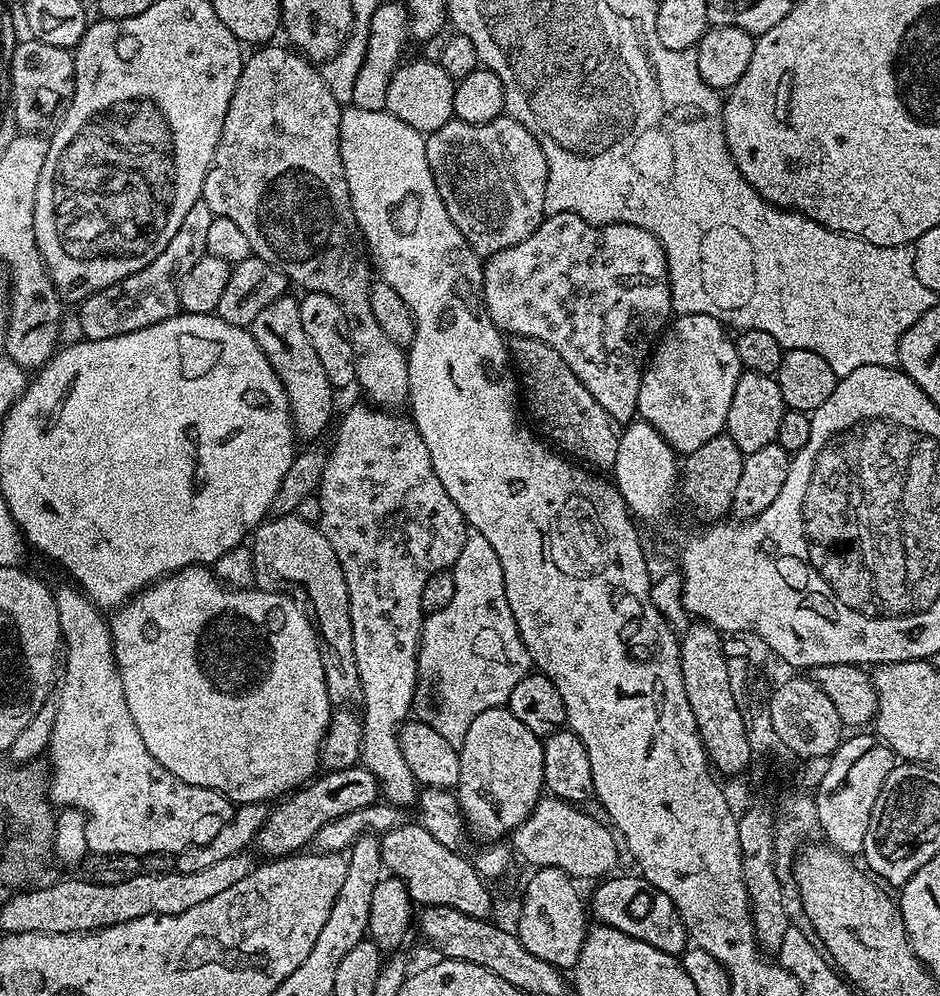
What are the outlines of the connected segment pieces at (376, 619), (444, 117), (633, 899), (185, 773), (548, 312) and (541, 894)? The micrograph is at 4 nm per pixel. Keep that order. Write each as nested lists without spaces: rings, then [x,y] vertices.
[[[371,403],[356,404],[340,420],[340,429],[336,432],[336,441],[332,444],[332,453],[329,451],[324,463],[324,473],[320,483],[319,498],[322,506],[320,532],[334,546],[334,554],[338,554],[338,566],[342,566],[342,575],[346,577],[346,590],[350,594],[350,622],[354,630],[355,664],[358,666],[361,701],[364,700],[364,712],[362,711],[363,746],[360,752],[361,765],[374,774],[380,782],[380,790],[383,799],[396,807],[408,808],[415,805],[418,800],[418,785],[402,755],[399,731],[400,727],[411,715],[410,710],[416,696],[418,678],[420,679],[419,651],[420,651],[420,626],[424,623],[425,613],[422,610],[422,586],[436,572],[451,569],[455,564],[458,554],[462,554],[462,546],[466,546],[466,538],[470,531],[467,520],[464,519],[462,510],[446,494],[446,486],[438,482],[438,474],[434,474],[430,462],[430,450],[426,450],[426,442],[422,442],[422,434],[418,434],[415,424],[407,415],[396,416],[395,411],[385,410],[373,406]]]
[[[435,59],[412,60],[401,63],[390,78],[386,90],[386,111],[394,118],[402,118],[406,126],[425,134],[449,124],[454,118],[454,94],[457,81]]]
[[[639,874],[633,876],[609,875],[595,885],[590,896],[590,912],[599,923],[610,926],[614,930],[622,930],[622,934],[630,934],[630,938],[638,938],[666,954],[679,957],[689,947],[688,931],[674,906],[670,902],[670,894],[662,894],[658,886]]]
[[[193,566],[174,572],[171,576],[161,576],[156,583],[136,593],[128,603],[120,605],[110,616],[112,649],[120,668],[126,706],[130,706],[130,715],[134,718],[134,726],[138,726],[138,734],[142,734],[142,742],[146,742],[146,750],[150,750],[157,762],[182,782],[218,790],[236,806],[269,802],[279,792],[288,794],[307,785],[317,775],[316,764],[318,768],[322,760],[324,737],[328,734],[328,724],[332,721],[334,711],[326,688],[326,656],[309,613],[303,607],[300,609],[290,597],[288,592],[230,588],[217,580],[211,567]]]
[[[563,212],[553,216],[545,215],[544,219],[530,234],[530,238],[522,238],[518,246],[510,246],[506,250],[498,250],[498,254],[487,257],[484,265],[484,306],[488,309],[488,316],[495,323],[501,333],[509,337],[525,336],[530,339],[538,339],[553,347],[562,356],[563,361],[578,376],[582,385],[586,386],[595,401],[599,403],[611,421],[620,426],[627,426],[637,419],[639,406],[639,384],[642,382],[646,361],[653,351],[654,345],[660,340],[662,333],[668,328],[673,319],[672,291],[668,281],[668,263],[664,257],[662,246],[654,234],[642,230],[633,224],[591,224],[578,214]]]
[[[536,868],[533,873],[520,900],[520,917],[514,925],[516,937],[534,958],[542,958],[542,962],[561,970],[575,969],[590,927],[585,897],[580,897],[577,881],[562,870]]]

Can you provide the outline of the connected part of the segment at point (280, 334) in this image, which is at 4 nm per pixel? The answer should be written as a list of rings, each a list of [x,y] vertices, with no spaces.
[[[292,294],[278,298],[278,302],[270,302],[266,310],[261,310],[258,318],[250,325],[254,342],[266,354],[270,366],[278,374],[282,386],[288,395],[288,410],[292,413],[292,426],[301,441],[312,442],[315,436],[320,436],[328,428],[332,420],[333,386],[327,378],[326,370],[322,368],[318,352],[314,350],[306,329],[302,326],[300,300]]]

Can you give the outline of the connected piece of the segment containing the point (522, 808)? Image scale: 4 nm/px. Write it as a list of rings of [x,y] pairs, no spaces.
[[[506,706],[491,708],[474,722],[470,722],[470,730],[466,730],[466,738],[458,745],[460,754],[459,782],[454,789],[460,799],[460,808],[464,812],[465,825],[476,836],[488,840],[484,842],[500,842],[525,820],[534,809],[545,791],[544,786],[544,742],[541,737],[532,733],[530,726],[522,726],[518,718]]]

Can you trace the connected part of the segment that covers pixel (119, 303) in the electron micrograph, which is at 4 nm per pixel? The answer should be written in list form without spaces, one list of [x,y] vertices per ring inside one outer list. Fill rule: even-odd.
[[[203,198],[194,202],[182,218],[182,226],[178,226],[178,234],[170,238],[166,250],[150,262],[142,270],[90,294],[78,305],[78,315],[82,334],[86,340],[101,340],[102,338],[118,338],[122,334],[134,334],[134,330],[142,330],[146,326],[154,326],[181,311],[178,290],[182,278],[190,274],[190,269],[198,258],[206,255],[206,237],[210,230],[213,214],[210,206],[206,206]]]

